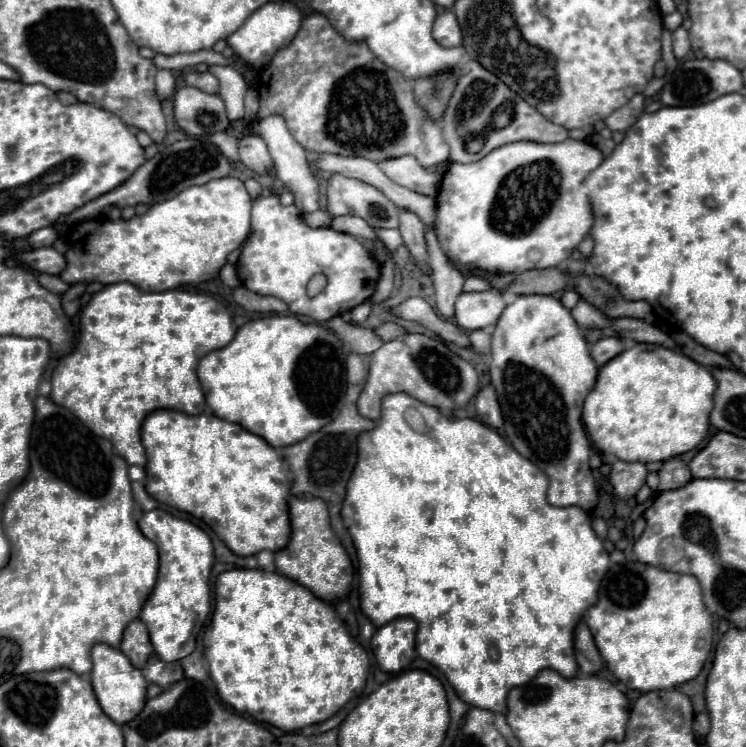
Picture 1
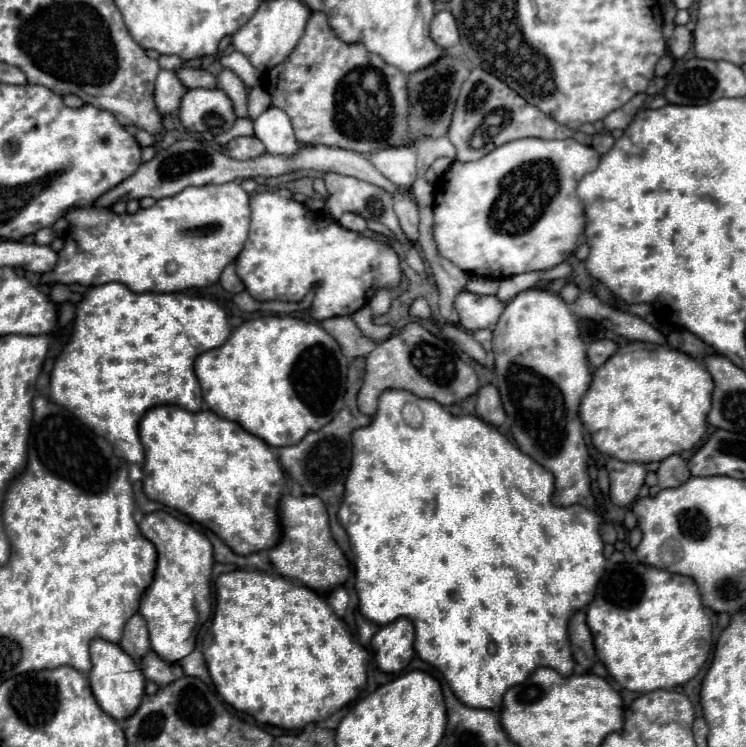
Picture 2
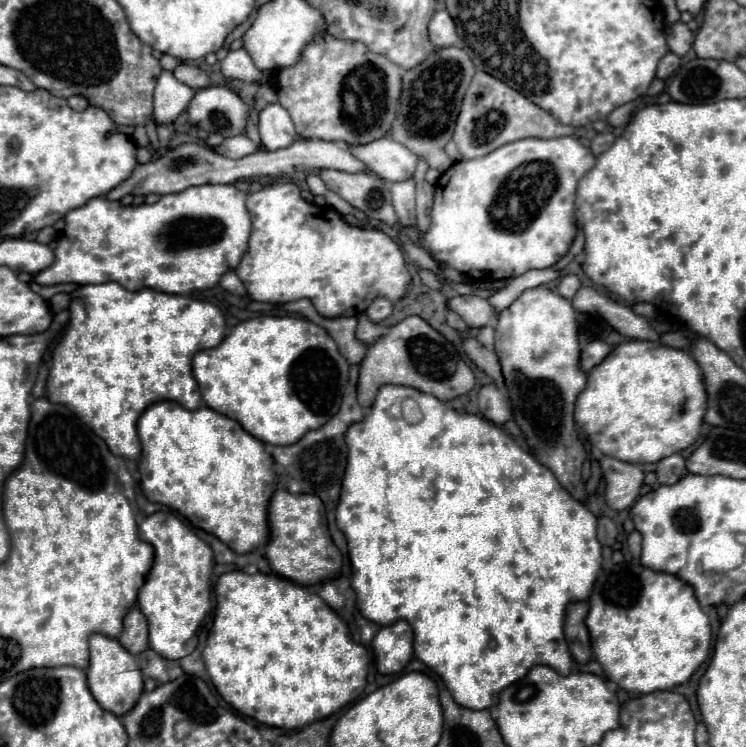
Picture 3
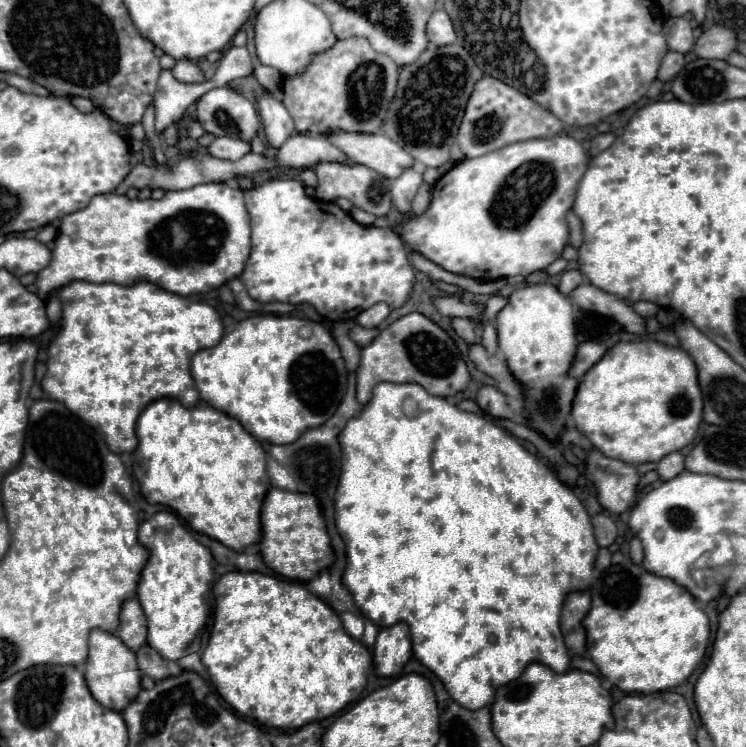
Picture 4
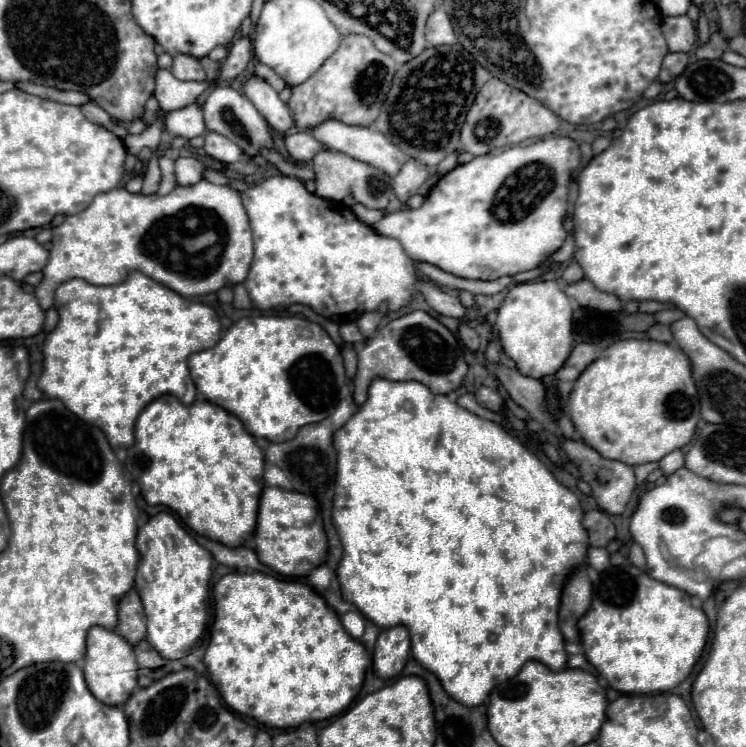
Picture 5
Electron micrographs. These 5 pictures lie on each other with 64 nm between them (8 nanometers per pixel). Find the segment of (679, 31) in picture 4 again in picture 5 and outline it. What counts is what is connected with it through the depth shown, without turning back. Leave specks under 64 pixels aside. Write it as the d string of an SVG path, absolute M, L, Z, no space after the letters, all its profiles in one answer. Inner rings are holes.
M688 16L664 18L662 34L670 52L690 52L696 44L696 28Z

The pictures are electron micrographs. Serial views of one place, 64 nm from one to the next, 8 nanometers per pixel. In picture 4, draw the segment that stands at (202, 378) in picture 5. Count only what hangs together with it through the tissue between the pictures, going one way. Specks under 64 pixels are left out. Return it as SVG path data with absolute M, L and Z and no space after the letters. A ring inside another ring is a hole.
M255 314L238 322L220 344L196 352L190 370L208 406L236 418L246 432L270 444L292 444L308 428L324 424L336 412L348 376L338 344L322 324L277 314Z

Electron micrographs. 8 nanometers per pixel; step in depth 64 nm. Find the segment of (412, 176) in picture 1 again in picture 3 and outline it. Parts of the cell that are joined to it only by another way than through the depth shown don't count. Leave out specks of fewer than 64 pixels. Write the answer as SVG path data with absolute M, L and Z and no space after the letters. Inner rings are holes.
M392 138L376 140L364 148L352 148L352 154L358 160L364 160L372 172L388 182L410 180L418 162L414 152L404 148L400 142L394 142Z

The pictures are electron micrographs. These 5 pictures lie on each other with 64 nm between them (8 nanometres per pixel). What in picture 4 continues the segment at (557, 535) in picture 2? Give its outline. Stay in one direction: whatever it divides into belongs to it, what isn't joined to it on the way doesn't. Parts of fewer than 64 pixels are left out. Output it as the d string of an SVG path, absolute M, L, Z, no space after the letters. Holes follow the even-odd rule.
M378 384L374 388L372 400L364 406L362 414L346 424L344 432L340 434L340 446L344 460L336 490L336 526L346 542L348 558L342 582L352 592L354 602L364 618L380 626L406 622L412 632L414 656L444 682L448 694L460 706L472 710L490 706L494 702L496 690L516 680L532 662L546 664L558 674L564 674L570 668L570 654L560 632L560 612L570 592L588 590L598 556L598 544L594 540L590 514L576 498L576 494L568 486L564 486L544 462L532 456L516 438L506 434L496 424L488 422L484 416L464 412L458 406L450 404L446 398L428 394L418 384ZM406 400L414 400L416 412L408 414L404 410Z

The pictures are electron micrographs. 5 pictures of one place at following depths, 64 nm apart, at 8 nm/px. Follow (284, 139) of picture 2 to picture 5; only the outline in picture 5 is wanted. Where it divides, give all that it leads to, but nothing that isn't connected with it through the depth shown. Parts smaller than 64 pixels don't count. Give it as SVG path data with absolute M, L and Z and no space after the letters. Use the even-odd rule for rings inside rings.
M258 76L246 78L244 92L252 100L256 110L266 118L266 122L274 134L284 136L294 126L288 106L278 98L276 90L272 86L268 86L262 78L258 78Z

